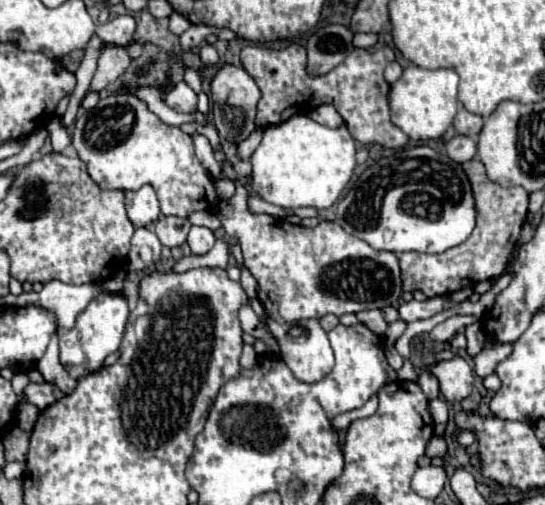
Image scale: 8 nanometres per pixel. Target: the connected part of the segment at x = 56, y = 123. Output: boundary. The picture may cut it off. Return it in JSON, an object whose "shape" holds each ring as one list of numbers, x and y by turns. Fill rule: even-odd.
{"shape":[[54,117,50,123,48,123,48,133,50,133,50,141,52,141,52,147,56,151,66,151,72,143,70,135,66,133,64,125,60,123,60,117]]}

